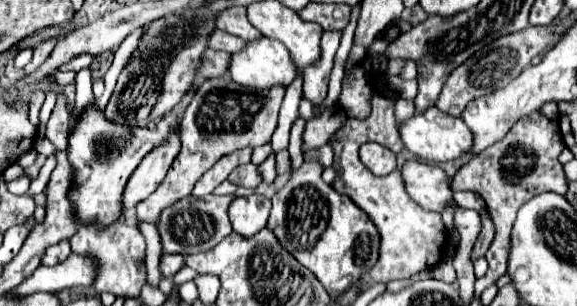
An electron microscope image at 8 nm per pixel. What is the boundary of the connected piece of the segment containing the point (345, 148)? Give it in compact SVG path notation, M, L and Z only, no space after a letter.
M373 87L373 99L371 99L371 115L365 121L347 117L345 125L329 137L329 145L335 153L333 169L337 173L333 181L333 189L341 195L351 197L355 205L359 205L371 217L371 221L377 225L381 233L379 261L373 267L373 271L367 271L361 277L369 287L379 281L387 283L391 279L405 279L423 269L431 269L439 261L447 231L441 223L439 213L421 209L407 195L401 175L391 173L385 177L377 177L363 165L363 161L359 159L359 147L367 141L377 141L395 153L399 153L404 148L395 125L395 99L381 95L375 87Z

